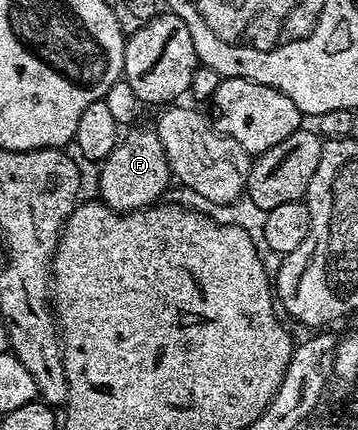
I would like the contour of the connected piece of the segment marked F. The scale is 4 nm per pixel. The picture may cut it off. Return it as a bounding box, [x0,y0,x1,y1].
[97,126,173,212]

